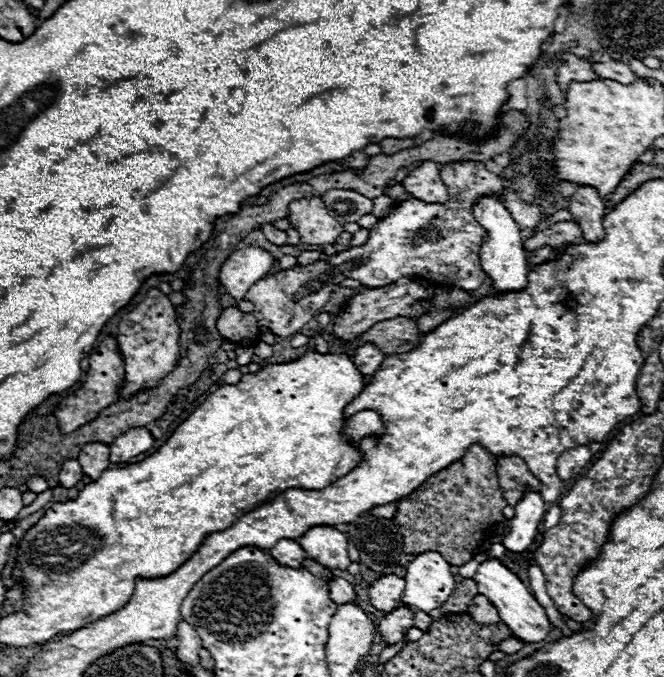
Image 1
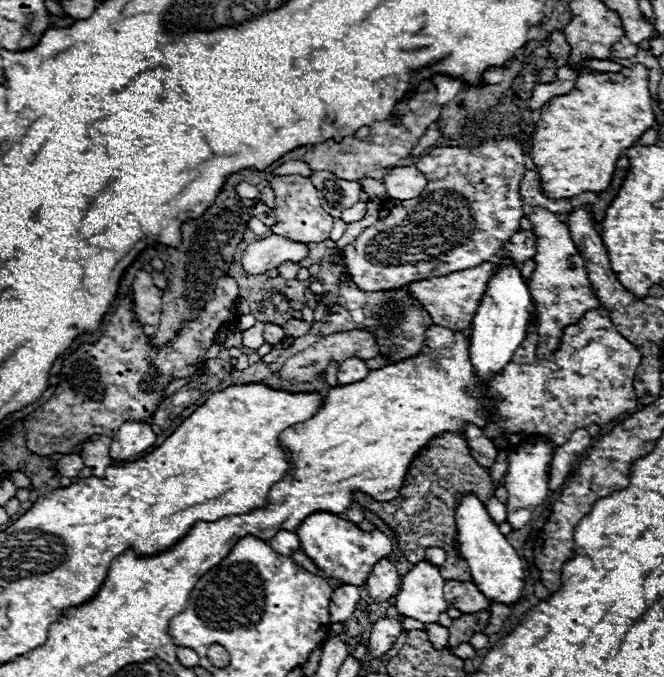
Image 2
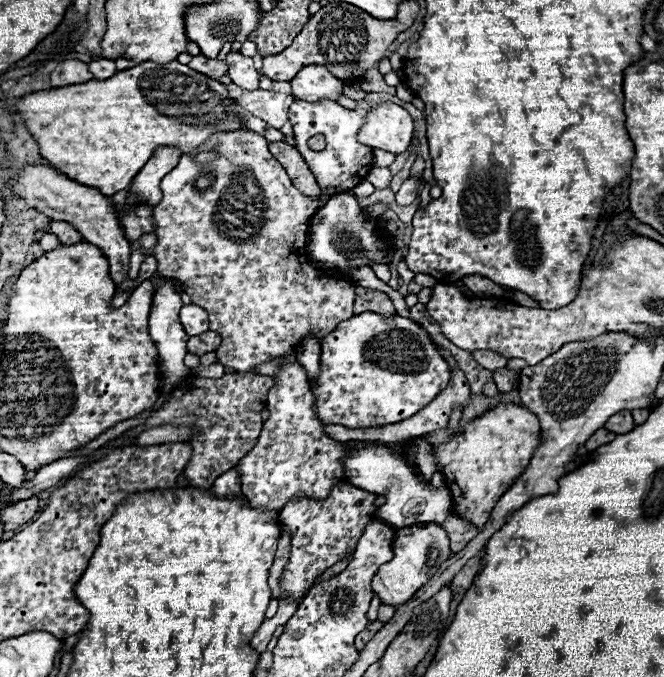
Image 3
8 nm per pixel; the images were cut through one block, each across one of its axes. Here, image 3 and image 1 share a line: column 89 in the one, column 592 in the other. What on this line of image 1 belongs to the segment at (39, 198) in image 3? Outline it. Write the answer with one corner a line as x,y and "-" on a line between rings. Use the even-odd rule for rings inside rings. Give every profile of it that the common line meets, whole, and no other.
580,186
572,194
568,210
574,216
574,222
582,228
586,242
598,242
604,238
602,220
606,216
606,206
596,188

